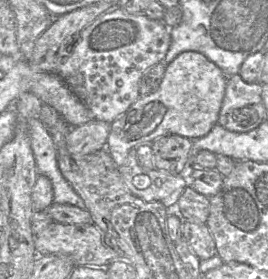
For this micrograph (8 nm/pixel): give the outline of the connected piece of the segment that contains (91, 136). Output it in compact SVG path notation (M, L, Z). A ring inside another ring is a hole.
M93 119L72 127L66 138L66 147L73 156L83 156L106 149L110 124Z

